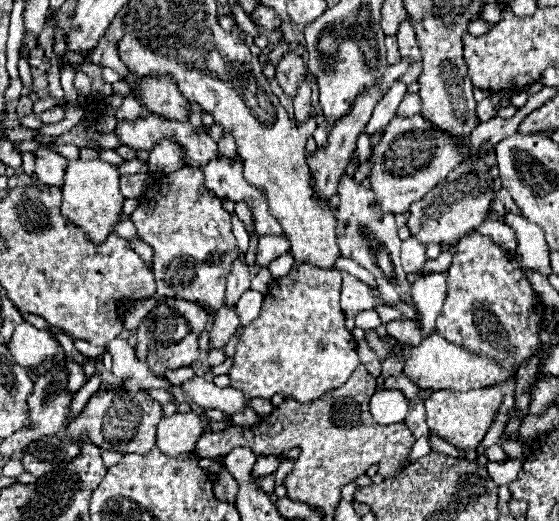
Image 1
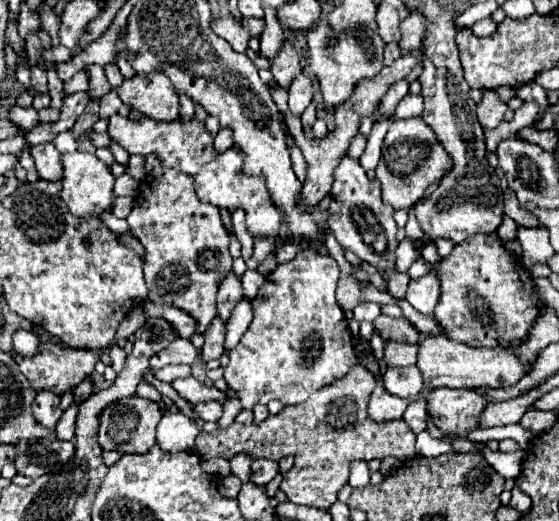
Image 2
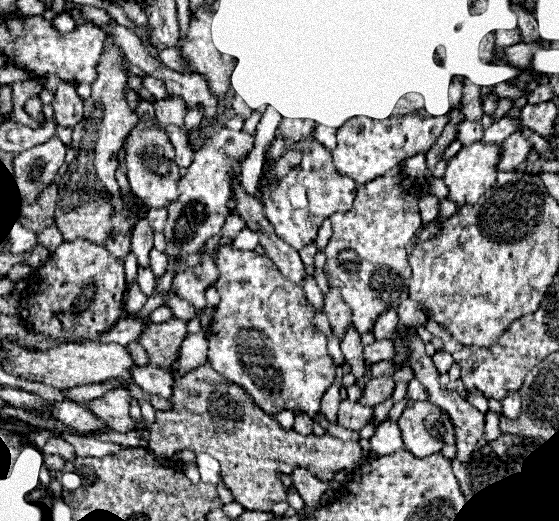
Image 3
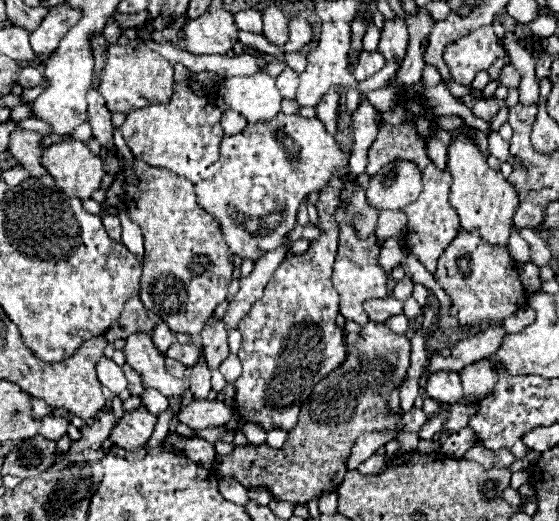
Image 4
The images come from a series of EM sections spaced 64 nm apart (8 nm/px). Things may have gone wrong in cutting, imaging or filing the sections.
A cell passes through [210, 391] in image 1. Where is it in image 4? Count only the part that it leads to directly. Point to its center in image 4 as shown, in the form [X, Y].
[140, 352]

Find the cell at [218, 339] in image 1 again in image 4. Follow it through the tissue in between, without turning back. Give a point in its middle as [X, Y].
[200, 377]

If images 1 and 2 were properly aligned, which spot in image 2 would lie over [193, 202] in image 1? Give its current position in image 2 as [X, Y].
[183, 203]

